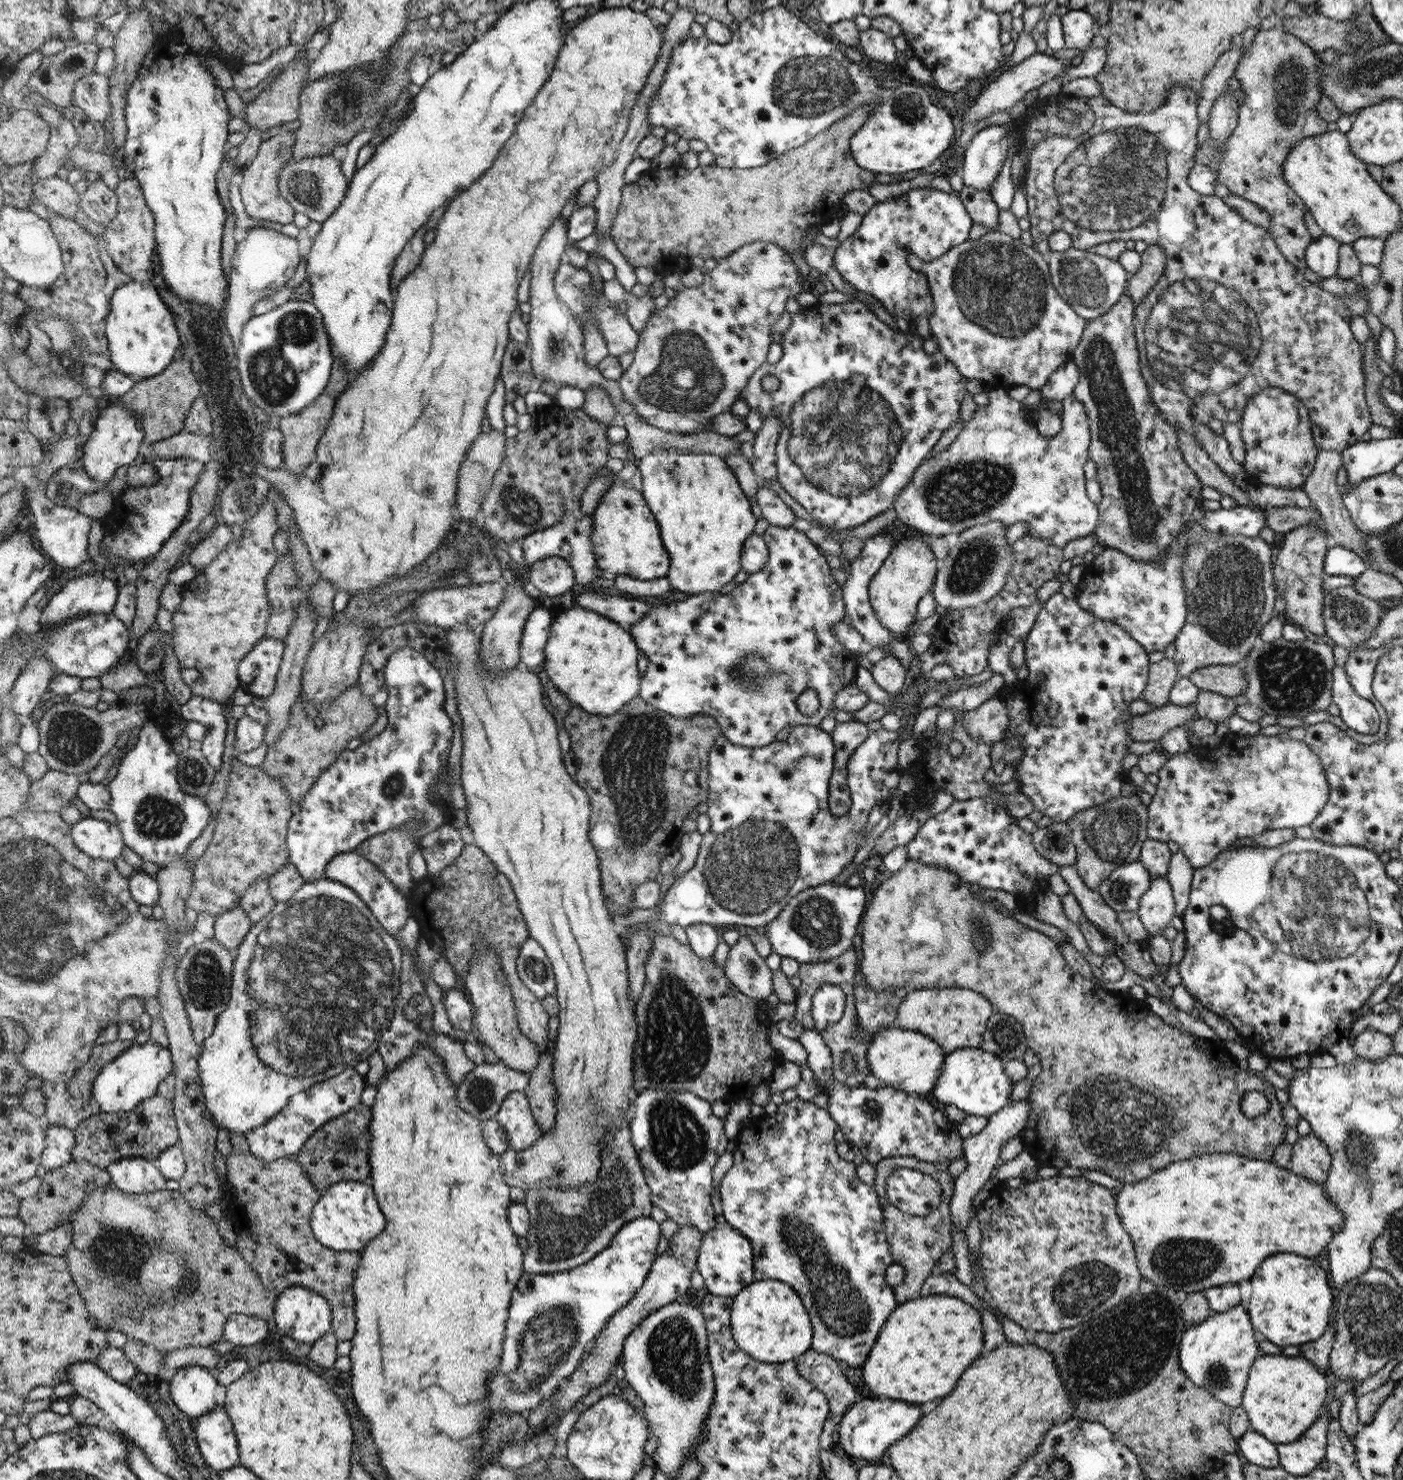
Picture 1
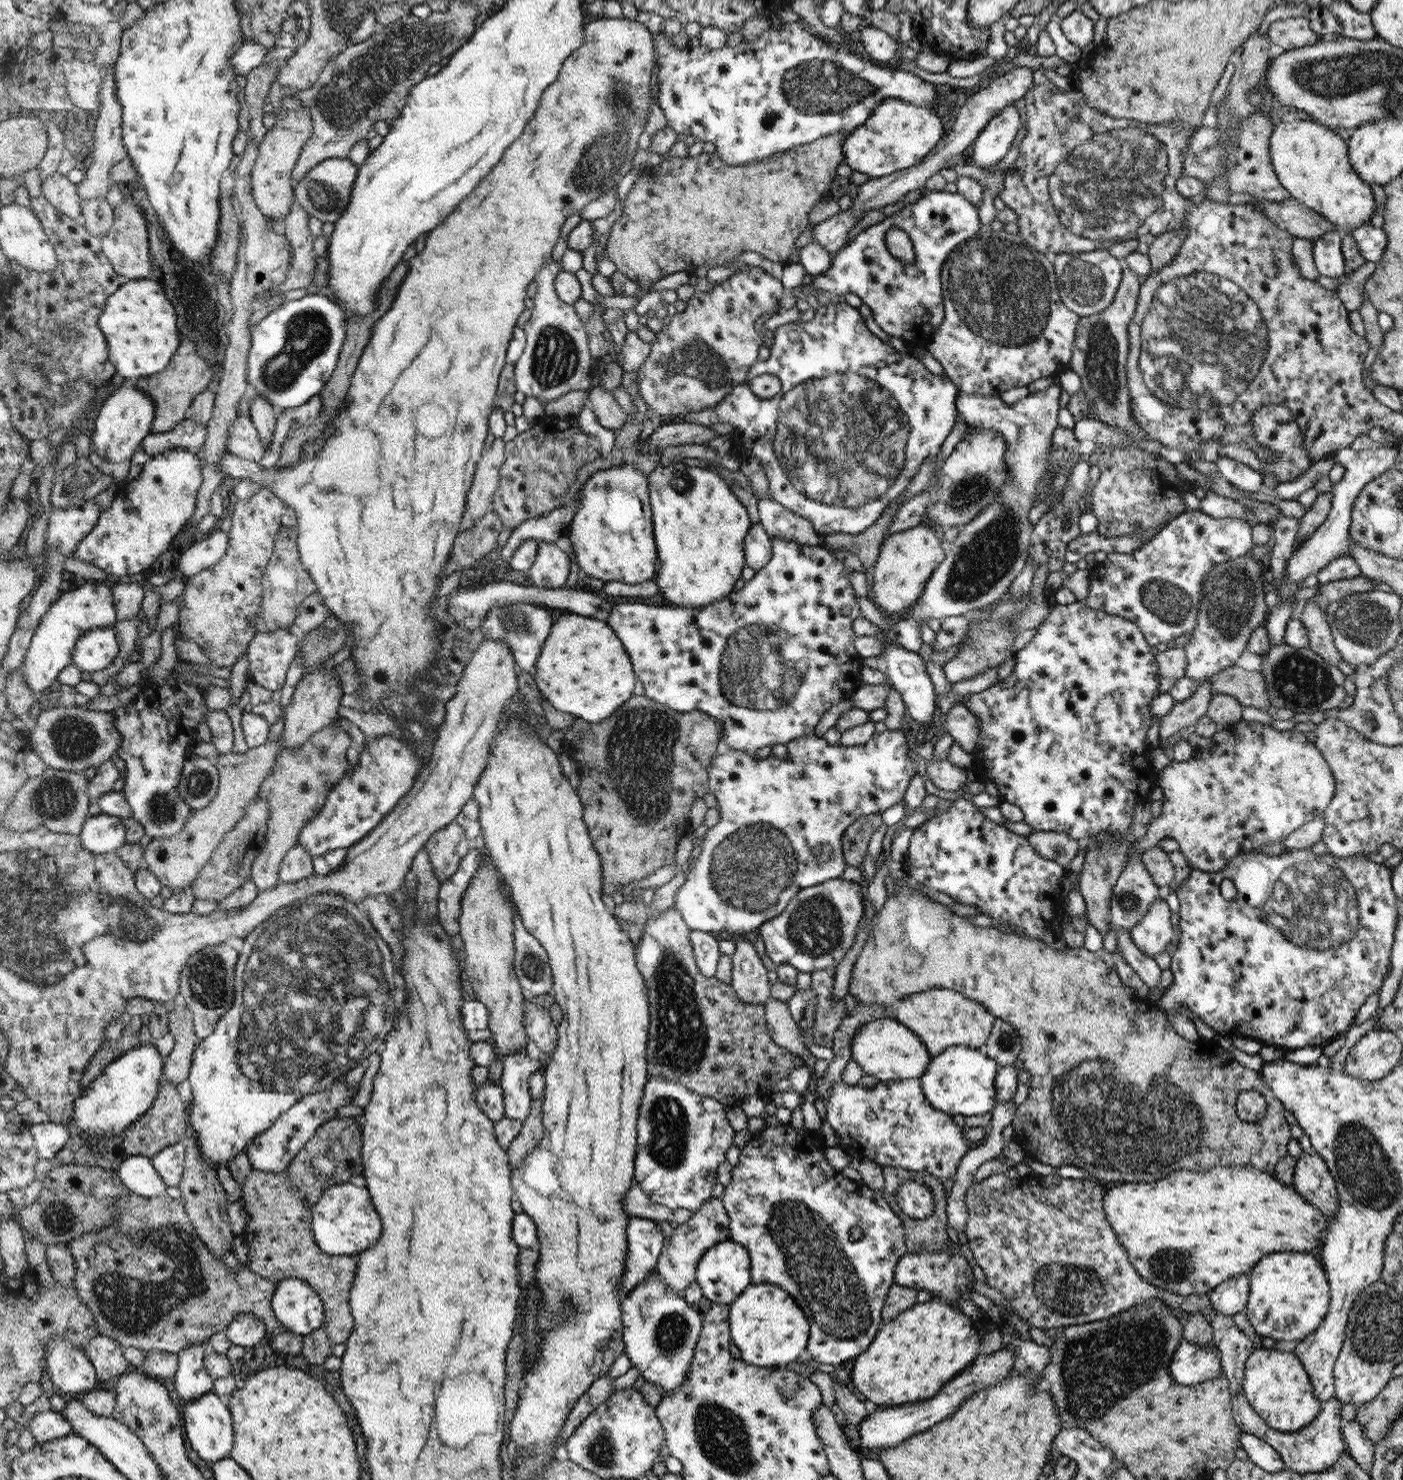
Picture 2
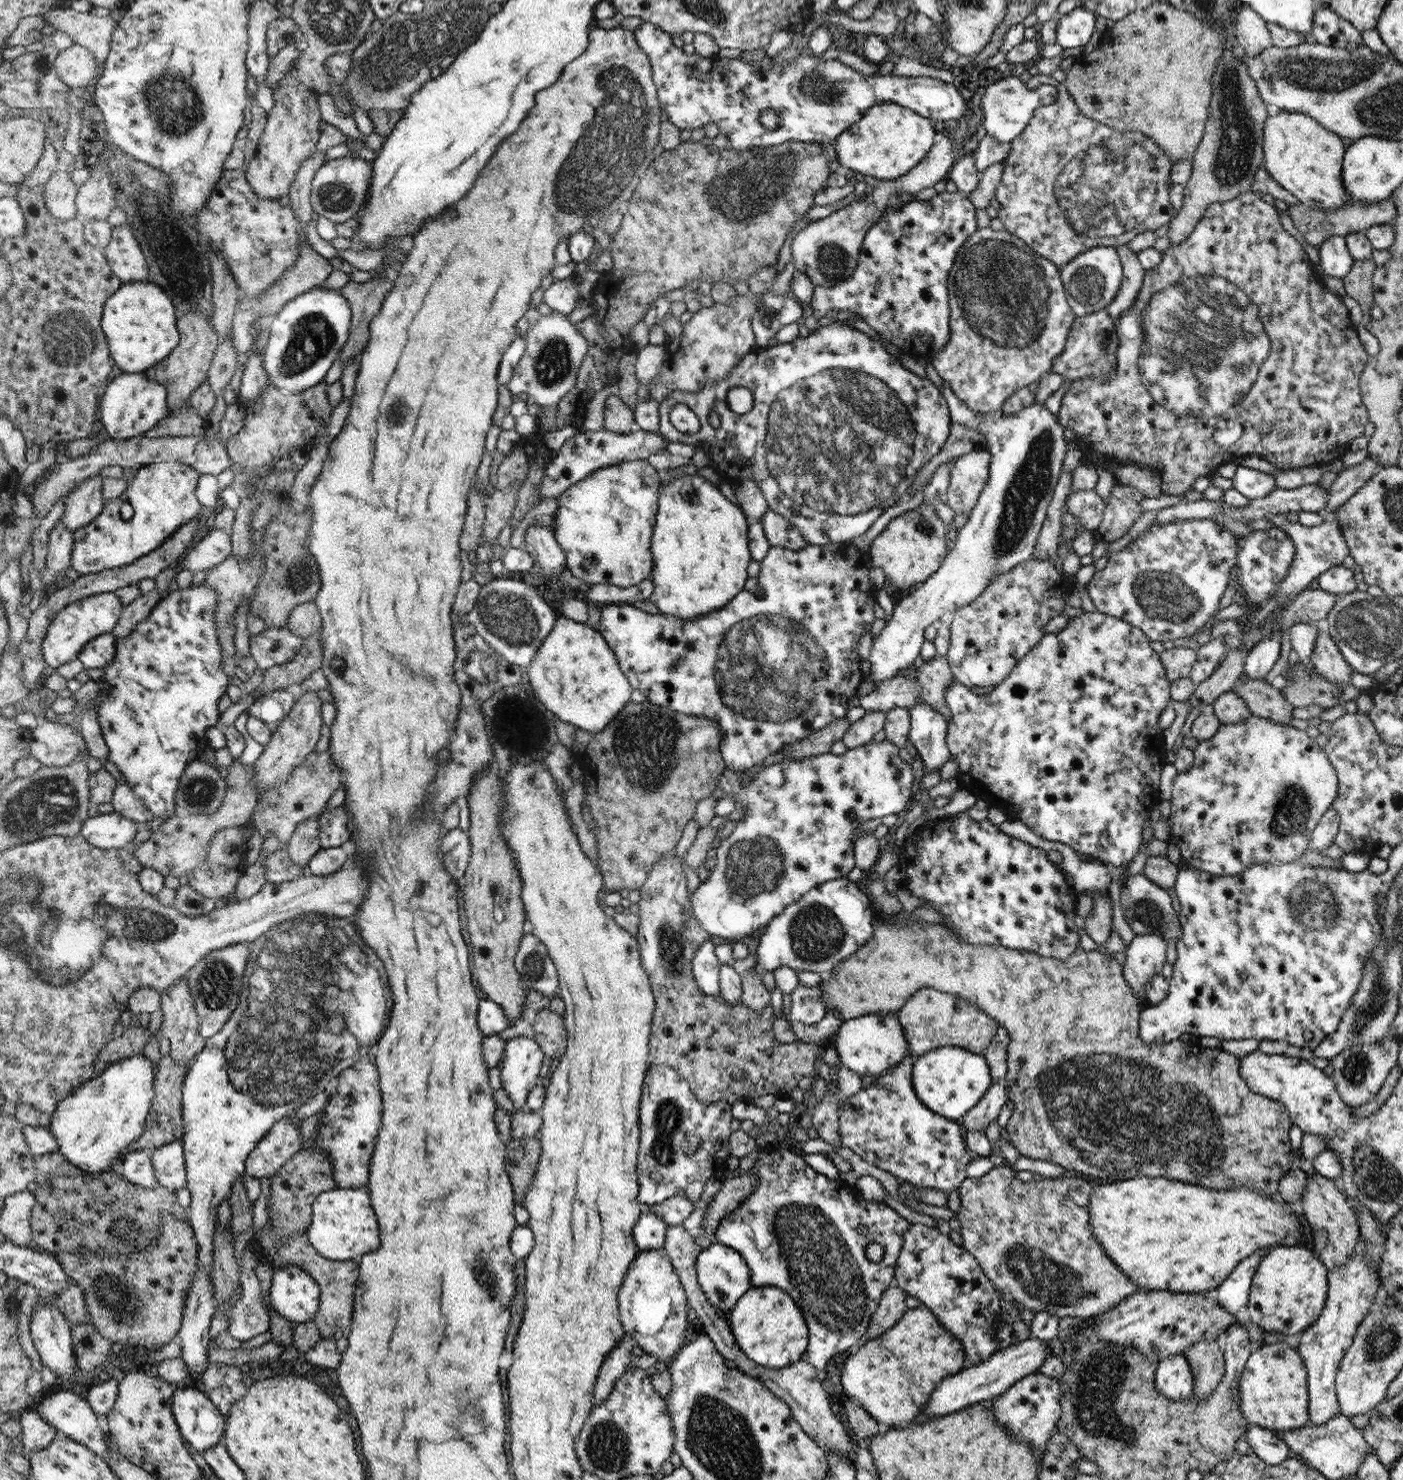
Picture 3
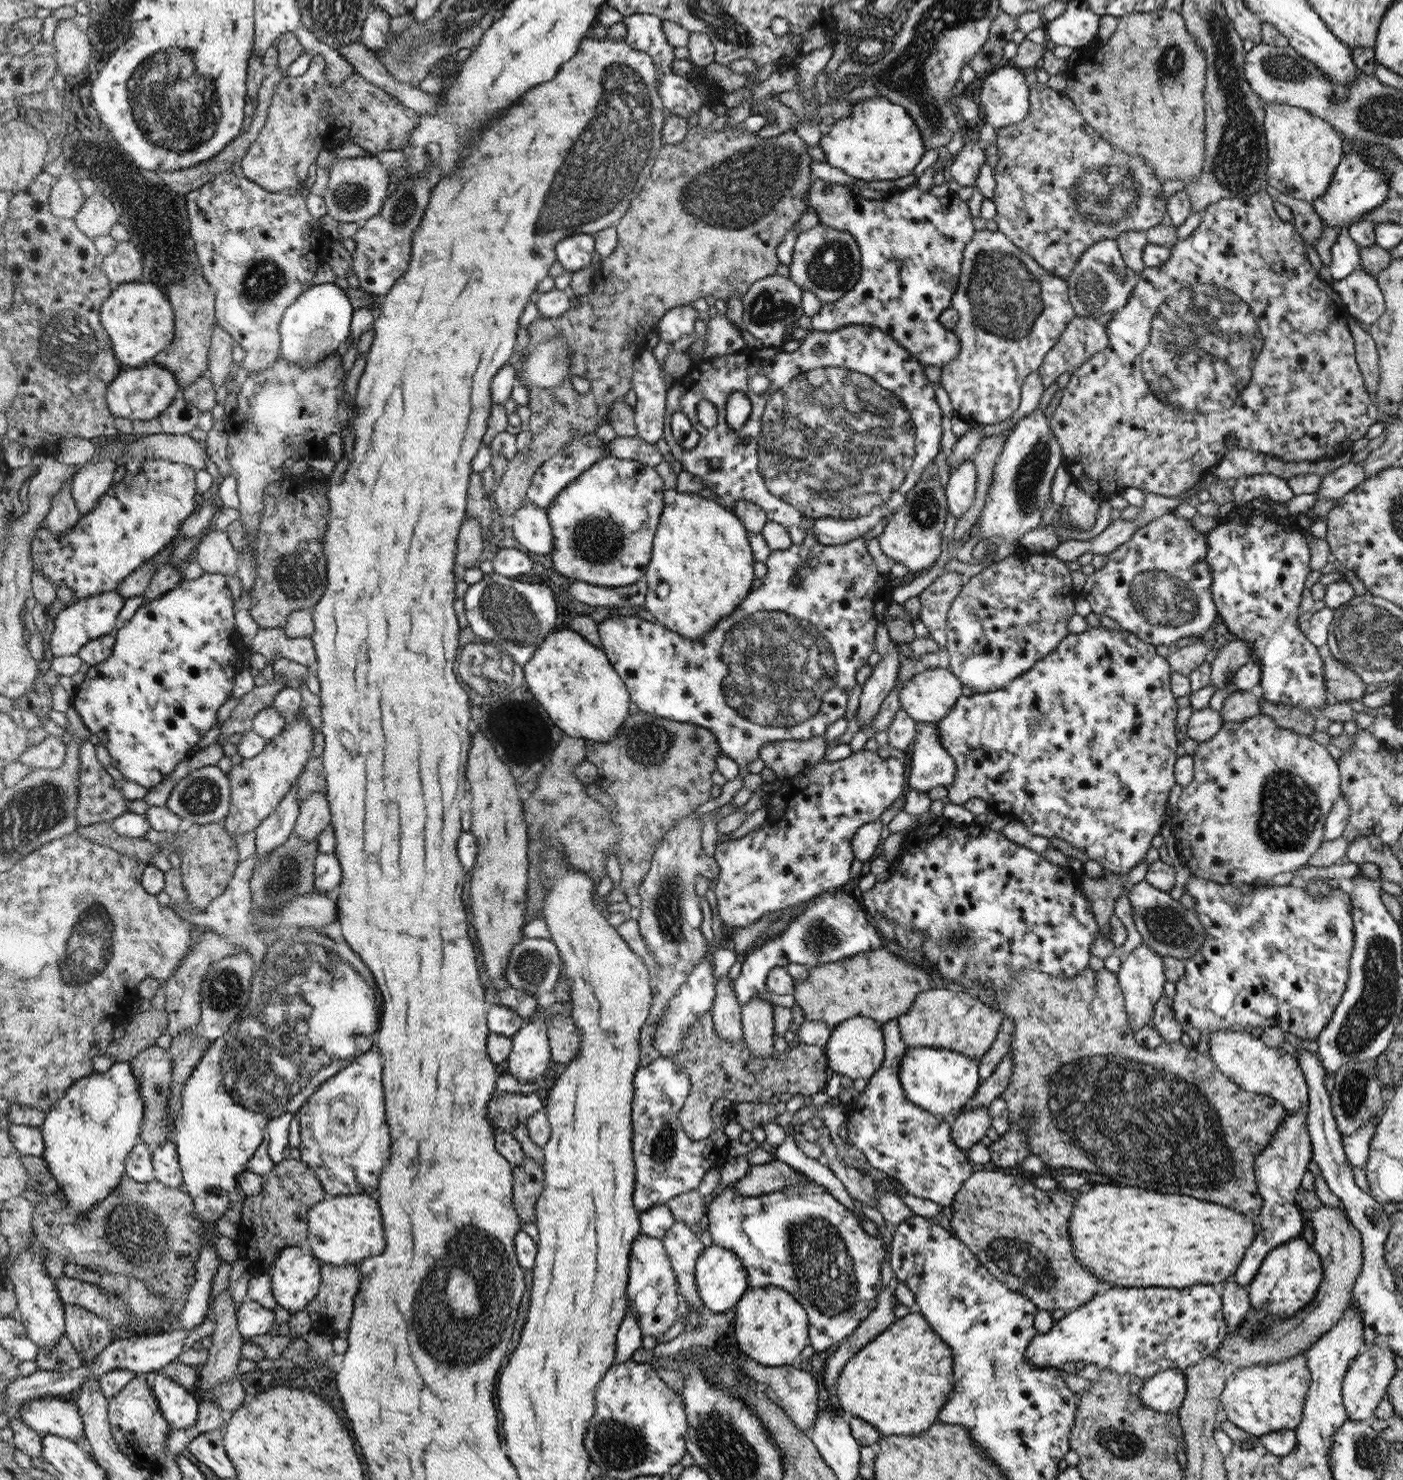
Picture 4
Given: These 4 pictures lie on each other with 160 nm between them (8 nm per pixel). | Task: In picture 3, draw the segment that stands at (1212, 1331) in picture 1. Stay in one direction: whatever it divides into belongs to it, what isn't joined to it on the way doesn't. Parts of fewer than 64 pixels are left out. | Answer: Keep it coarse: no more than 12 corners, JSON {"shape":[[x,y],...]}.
{"shape":[[1183,1354],[1160,1359],[1156,1390],[1170,1400],[1193,1394]]}

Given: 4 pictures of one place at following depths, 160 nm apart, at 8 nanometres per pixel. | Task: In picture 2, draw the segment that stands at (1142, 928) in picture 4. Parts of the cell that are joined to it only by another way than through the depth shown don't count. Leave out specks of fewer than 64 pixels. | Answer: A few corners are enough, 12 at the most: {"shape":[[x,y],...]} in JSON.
{"shape":[[1137,852],[1114,885],[1111,932],[1114,955],[1116,932],[1134,928],[1164,890]]}

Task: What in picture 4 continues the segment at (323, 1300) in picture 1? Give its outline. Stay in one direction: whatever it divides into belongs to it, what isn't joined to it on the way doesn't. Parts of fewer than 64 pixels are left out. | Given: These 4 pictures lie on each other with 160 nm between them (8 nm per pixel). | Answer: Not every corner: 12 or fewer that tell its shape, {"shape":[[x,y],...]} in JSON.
{"shape":[[305,1244],[283,1248],[272,1272],[277,1304],[305,1309],[322,1286]]}

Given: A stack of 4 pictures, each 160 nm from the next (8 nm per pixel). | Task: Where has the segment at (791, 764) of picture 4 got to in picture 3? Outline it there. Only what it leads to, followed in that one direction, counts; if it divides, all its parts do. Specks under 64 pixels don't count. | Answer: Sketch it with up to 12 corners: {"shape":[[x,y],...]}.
{"shape":[[835,722],[806,739],[785,744],[786,759],[831,752],[849,726]]}

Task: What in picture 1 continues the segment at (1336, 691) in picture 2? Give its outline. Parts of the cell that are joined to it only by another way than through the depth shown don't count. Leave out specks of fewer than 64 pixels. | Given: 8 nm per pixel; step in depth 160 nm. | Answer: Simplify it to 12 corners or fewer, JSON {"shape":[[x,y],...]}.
{"shape":[[1258,636],[1244,696],[1270,716],[1327,711],[1325,641]]}

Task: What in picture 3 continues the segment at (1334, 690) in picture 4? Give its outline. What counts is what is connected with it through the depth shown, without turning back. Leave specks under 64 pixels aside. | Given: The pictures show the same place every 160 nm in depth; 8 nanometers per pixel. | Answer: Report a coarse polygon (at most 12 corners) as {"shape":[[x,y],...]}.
{"shape":[[1318,630],[1310,658],[1329,682],[1351,683],[1353,670],[1330,634]]}

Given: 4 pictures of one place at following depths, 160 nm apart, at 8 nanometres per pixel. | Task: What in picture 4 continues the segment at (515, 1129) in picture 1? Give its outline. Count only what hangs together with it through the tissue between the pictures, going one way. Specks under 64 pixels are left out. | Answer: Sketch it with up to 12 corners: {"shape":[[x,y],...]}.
{"shape":[[534,1014],[511,1037],[508,1074],[534,1082],[555,1062],[547,1018]]}

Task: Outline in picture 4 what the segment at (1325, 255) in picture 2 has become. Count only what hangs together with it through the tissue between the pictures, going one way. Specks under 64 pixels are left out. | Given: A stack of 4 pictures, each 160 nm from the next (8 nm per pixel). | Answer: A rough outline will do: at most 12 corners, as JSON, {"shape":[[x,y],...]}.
{"shape":[[1348,232],[1331,246],[1331,275],[1342,280],[1360,268],[1360,248]]}

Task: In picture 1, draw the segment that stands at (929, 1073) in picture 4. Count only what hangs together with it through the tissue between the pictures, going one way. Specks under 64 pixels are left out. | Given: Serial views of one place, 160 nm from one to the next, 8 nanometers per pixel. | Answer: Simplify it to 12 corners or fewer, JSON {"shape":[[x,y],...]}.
{"shape":[[979,1048],[947,1054],[930,1094],[989,1119],[1010,1104],[1003,1060]]}

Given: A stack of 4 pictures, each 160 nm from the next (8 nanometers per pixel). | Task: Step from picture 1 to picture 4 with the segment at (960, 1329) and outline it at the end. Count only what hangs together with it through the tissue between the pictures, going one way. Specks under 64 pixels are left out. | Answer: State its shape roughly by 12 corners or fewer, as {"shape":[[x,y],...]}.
{"shape":[[915,1309],[849,1360],[847,1415],[887,1436],[936,1422],[954,1353]]}

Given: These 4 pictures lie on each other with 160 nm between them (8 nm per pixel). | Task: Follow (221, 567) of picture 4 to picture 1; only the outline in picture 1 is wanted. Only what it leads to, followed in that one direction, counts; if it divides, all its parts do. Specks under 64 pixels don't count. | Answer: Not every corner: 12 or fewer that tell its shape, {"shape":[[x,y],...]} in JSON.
{"shape":[[216,525],[192,546],[190,563],[207,568],[233,543],[228,525]]}

